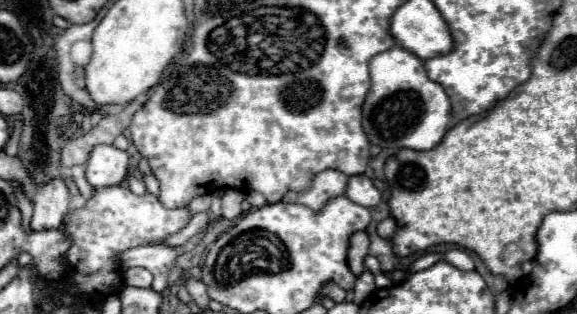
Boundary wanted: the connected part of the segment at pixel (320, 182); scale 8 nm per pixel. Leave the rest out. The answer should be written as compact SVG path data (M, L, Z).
M327 169L323 173L319 173L313 179L313 187L307 193L287 193L283 197L285 203L299 203L309 207L311 211L321 211L325 207L325 203L333 197L339 197L345 193L347 189L347 181L349 177L343 175L341 171L335 169Z

